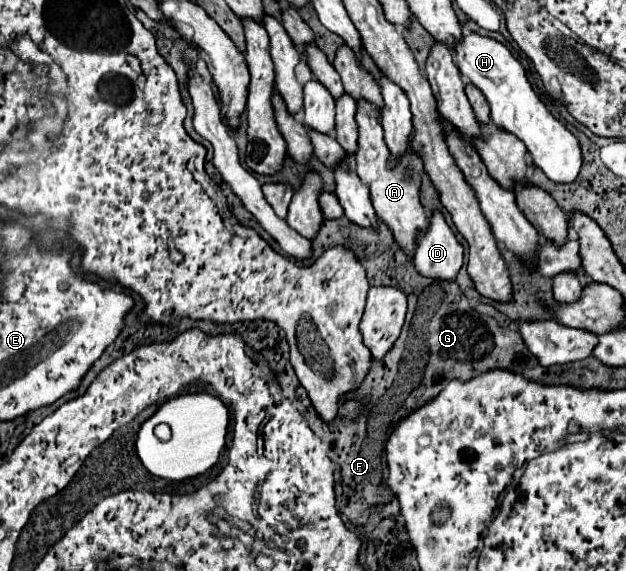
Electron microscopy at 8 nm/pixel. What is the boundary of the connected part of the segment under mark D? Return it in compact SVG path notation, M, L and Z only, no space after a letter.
M433 212L427 232L419 232L413 264L419 274L431 280L453 282L457 278L463 266L463 246L441 212Z

